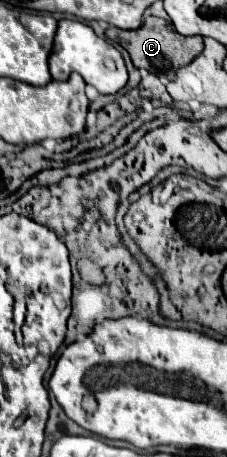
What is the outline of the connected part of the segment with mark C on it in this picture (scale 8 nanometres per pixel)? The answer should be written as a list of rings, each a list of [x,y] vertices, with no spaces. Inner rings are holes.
[[[153,16],[145,18],[143,26],[137,30],[127,32],[127,30],[119,30],[119,28],[111,26],[105,34],[111,42],[121,44],[129,52],[135,68],[149,70],[151,74],[157,74],[165,82],[175,78],[175,72],[179,70],[179,66],[191,64],[203,52],[203,38],[201,36],[179,36],[179,32],[175,32],[171,22],[165,22],[161,18],[153,18]]]

